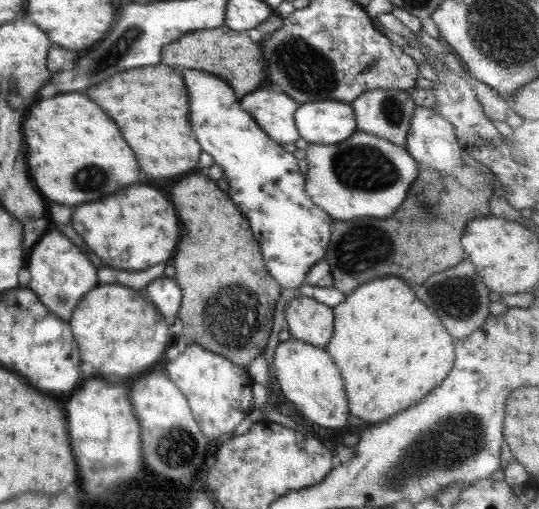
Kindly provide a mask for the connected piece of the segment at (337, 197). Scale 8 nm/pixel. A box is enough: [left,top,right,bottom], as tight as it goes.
[303,131,418,221]

